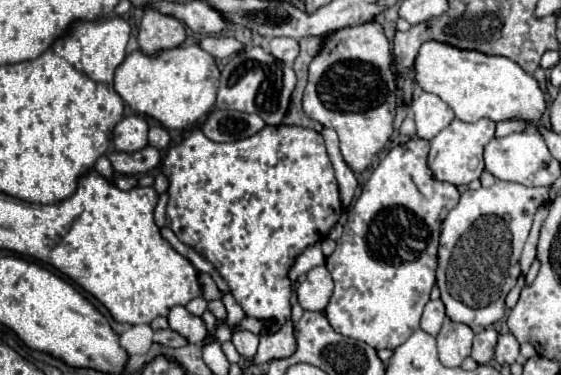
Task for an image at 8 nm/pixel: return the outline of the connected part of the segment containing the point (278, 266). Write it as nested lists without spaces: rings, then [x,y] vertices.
[[[267,125],[253,137],[233,143],[215,143],[197,129],[185,137],[183,143],[169,149],[161,169],[171,181],[167,189],[167,227],[185,245],[215,265],[247,317],[277,319],[269,329],[271,333],[277,331],[291,317],[289,267],[305,247],[327,237],[343,209],[321,133],[307,127]]]

